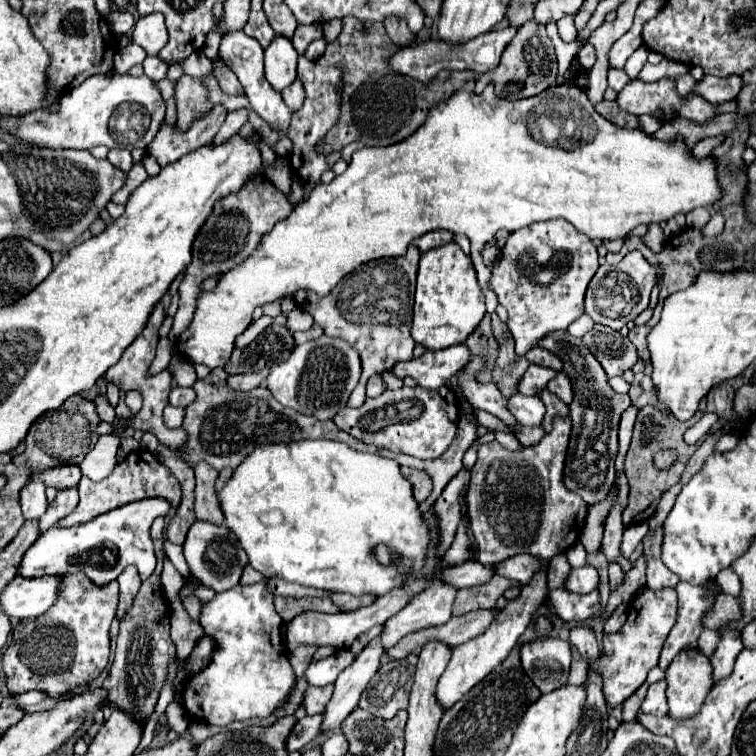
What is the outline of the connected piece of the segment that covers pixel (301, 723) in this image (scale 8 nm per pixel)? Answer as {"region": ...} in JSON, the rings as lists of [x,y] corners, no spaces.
{"region":[[[322,714],[306,716],[306,718],[298,720],[294,730],[292,730],[292,734],[288,736],[288,742],[286,742],[288,752],[302,750],[306,744],[310,744],[320,734],[322,734]]]}

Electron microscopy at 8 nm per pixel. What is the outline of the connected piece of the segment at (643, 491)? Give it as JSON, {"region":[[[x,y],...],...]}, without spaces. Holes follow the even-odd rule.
{"region":[[[648,404],[638,412],[638,418],[636,418],[636,424],[634,424],[632,444],[630,444],[630,450],[628,450],[628,456],[626,456],[626,478],[628,478],[628,484],[630,484],[630,496],[628,496],[628,506],[622,514],[624,526],[640,524],[640,522],[646,522],[648,518],[652,518],[662,492],[666,492],[670,486],[674,486],[682,478],[680,464],[684,464],[688,460],[686,458],[688,452],[678,452],[684,458],[676,458],[676,462],[668,470],[660,470],[654,464],[654,454],[658,450],[666,450],[666,448],[676,450],[676,446],[684,444],[682,432],[684,430],[680,430],[680,422],[670,418],[668,412],[660,412],[660,408],[656,408],[654,404]],[[646,418],[650,418],[650,420],[646,420]]]}

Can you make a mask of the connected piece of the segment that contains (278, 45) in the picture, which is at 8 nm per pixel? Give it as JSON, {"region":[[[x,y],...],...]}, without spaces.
{"region":[[[274,36],[264,54],[266,80],[276,90],[290,86],[296,78],[296,62],[298,62],[298,52],[292,46],[292,42],[286,36]]]}

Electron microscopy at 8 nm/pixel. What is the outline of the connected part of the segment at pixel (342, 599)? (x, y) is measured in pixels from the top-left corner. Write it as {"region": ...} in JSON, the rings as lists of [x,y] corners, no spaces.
{"region":[[[332,594],[332,602],[344,612],[358,610],[362,606],[370,606],[374,602],[374,596],[350,596],[350,594]]]}

